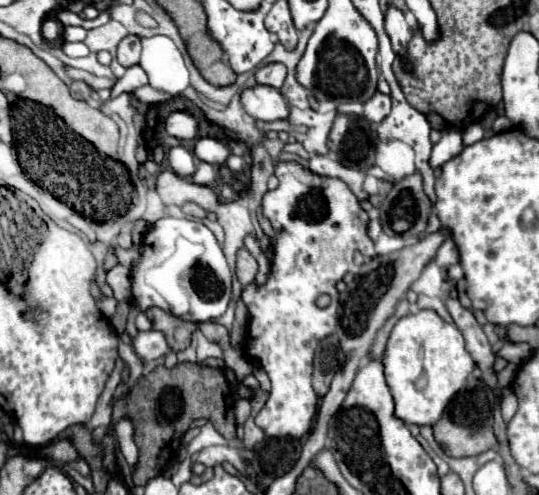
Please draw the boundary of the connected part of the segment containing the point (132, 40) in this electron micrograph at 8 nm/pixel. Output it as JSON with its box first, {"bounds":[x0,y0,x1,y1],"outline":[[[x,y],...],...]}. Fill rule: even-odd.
{"bounds":[117,35,141,67],"outline":[[[127,35],[117,49],[117,61],[123,67],[133,67],[139,63],[139,55],[141,55],[141,39],[135,35]]]}

